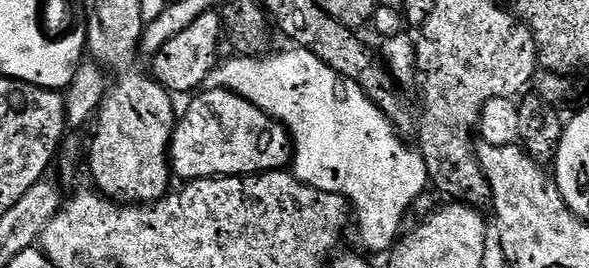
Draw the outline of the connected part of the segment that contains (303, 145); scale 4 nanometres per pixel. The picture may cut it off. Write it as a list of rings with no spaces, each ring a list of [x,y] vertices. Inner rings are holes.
[[[301,49],[289,50],[283,55],[271,54],[266,57],[271,59],[230,57],[227,63],[219,62],[205,82],[205,90],[235,91],[265,115],[271,115],[283,123],[292,140],[292,174],[309,187],[345,197],[352,208],[353,218],[354,215],[358,218],[358,235],[367,247],[365,250],[389,252],[403,230],[406,212],[416,197],[427,190],[428,180],[422,153],[417,149],[409,151],[402,144],[405,143],[403,136],[395,131],[386,120],[386,115],[362,92],[362,87],[356,81],[343,79],[312,53]]]

